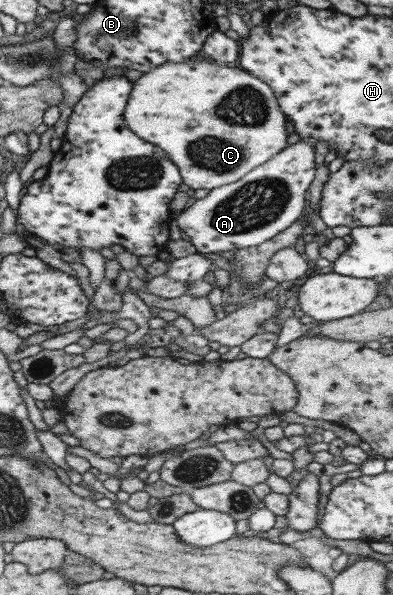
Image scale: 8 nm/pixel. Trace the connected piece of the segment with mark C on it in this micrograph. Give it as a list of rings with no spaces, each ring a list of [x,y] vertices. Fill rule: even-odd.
[[[195,58],[181,63],[165,62],[145,72],[133,85],[124,113],[126,125],[140,139],[163,149],[177,165],[182,183],[192,190],[215,190],[236,183],[288,147],[288,118],[280,109],[275,92],[261,78],[247,73],[237,64]]]

